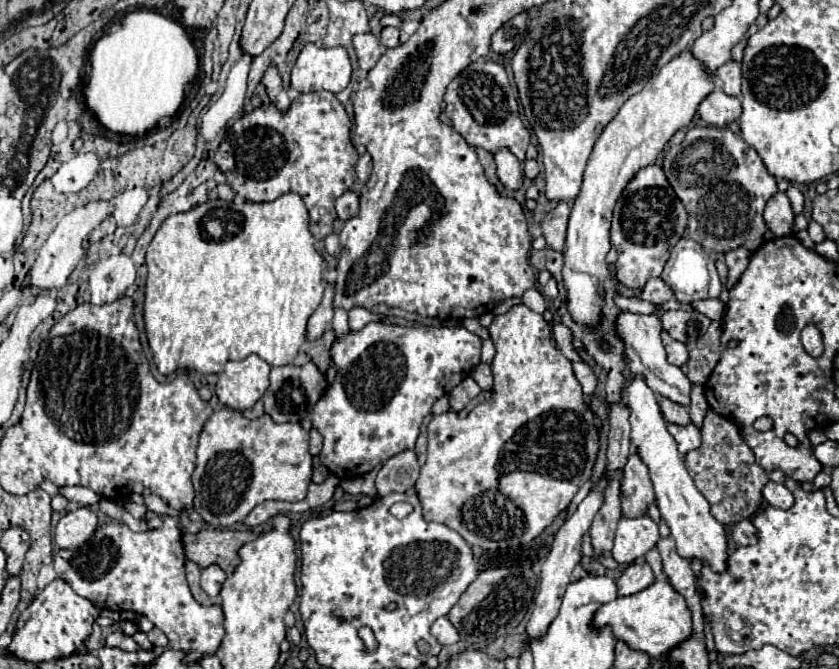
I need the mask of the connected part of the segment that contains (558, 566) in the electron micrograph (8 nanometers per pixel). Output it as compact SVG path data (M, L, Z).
M605 476L599 480L597 488L591 490L587 494L587 498L579 504L577 512L559 528L559 532L555 534L555 540L553 540L553 546L551 546L551 552L543 564L543 570L541 570L541 584L539 584L539 592L537 592L537 598L535 598L535 610L531 614L531 620L527 624L527 636L529 640L533 640L535 636L541 636L545 630L547 630L547 624L551 624L551 620L559 614L559 608L561 608L561 600L563 600L563 592L567 588L567 584L571 582L571 574L573 574L573 568L577 566L577 562L581 560L581 536L587 532L587 528L591 526L591 520L595 516L595 512L601 508L603 504L603 488L605 488Z

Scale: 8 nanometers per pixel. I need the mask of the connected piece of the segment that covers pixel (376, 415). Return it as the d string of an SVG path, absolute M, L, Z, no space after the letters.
M369 322L363 330L349 332L345 338L335 340L331 358L337 366L337 376L321 396L319 404L315 404L311 422L313 428L323 436L323 450L319 454L321 464L345 480L367 474L391 456L415 446L419 426L431 412L433 402L449 394L451 388L467 378L481 362L481 338L463 326L405 328L395 324Z

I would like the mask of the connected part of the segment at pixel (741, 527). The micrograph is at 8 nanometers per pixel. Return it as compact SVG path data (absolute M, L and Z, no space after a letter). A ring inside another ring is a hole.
M741 520L733 526L731 538L735 544L739 546L747 546L747 544L755 544L755 526L749 520Z

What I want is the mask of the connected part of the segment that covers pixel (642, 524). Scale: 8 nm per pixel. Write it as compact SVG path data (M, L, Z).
M647 514L637 518L621 518L615 532L613 558L619 564L629 564L649 552L657 540L659 528Z

